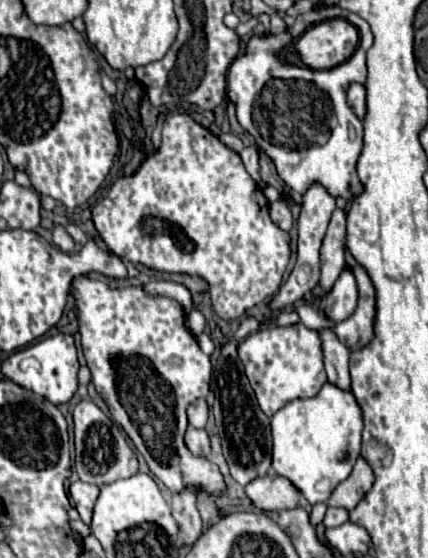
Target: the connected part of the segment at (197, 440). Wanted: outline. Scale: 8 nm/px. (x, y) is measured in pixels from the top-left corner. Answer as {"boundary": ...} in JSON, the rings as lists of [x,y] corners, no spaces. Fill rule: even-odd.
{"boundary":[[[188,427],[186,429],[186,435],[184,435],[184,443],[186,447],[190,449],[192,455],[208,455],[210,453],[210,439],[206,435],[204,429],[194,429],[194,427]]]}

